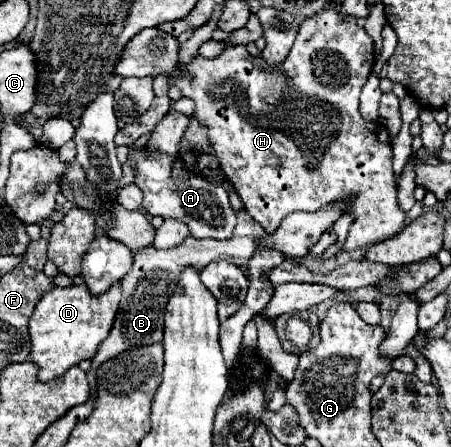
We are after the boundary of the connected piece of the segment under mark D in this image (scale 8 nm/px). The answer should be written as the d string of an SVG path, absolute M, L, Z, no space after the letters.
M120 282L100 296L90 294L86 284L54 288L52 292L48 292L48 296L42 296L30 318L30 338L32 338L30 360L38 364L40 368L38 378L42 382L54 380L72 366L78 366L82 360L94 358L98 346L108 336L114 324L120 296L122 296Z

